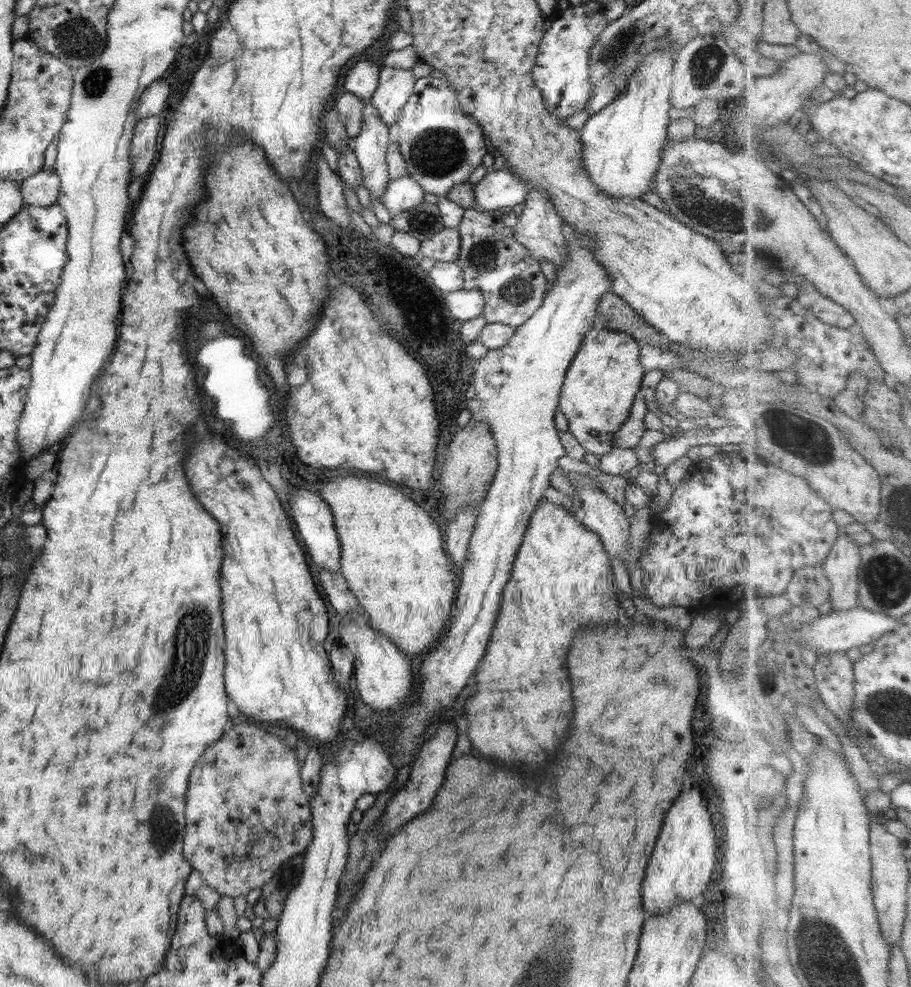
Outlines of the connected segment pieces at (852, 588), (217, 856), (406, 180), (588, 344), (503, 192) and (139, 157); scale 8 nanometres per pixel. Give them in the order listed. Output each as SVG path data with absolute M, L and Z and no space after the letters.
M842 533L824 563L827 577L834 585L830 594L832 610L852 610L863 606L859 575L863 563L861 548L851 536Z
M241 718L233 730L205 748L192 768L186 791L183 857L221 896L236 898L261 889L284 861L303 854L313 840L310 797L304 792L295 751L279 737L279 732L271 733L264 725Z
M409 174L392 179L386 187L382 204L396 216L424 201L425 190Z
M594 326L583 338L582 344L576 353L576 357L572 360L568 371L566 372L565 381L561 388L558 410L566 416L569 422L568 432L574 436L574 439L580 443L586 452L590 454L596 454L596 456L602 456L607 452L610 452L615 444L612 442L614 439L614 433L620 429L626 420L628 420L632 405L634 404L635 399L639 396L640 386L642 384L642 378L646 373L645 369L640 365L640 349L641 343L636 340L634 337L630 337L628 334L619 332L619 331L610 331L609 329L602 329L601 327Z
M510 167L487 172L473 187L475 206L480 212L499 213L502 206L523 203L529 193L527 182Z
M160 115L143 118L136 123L130 147L131 179L150 170L150 165L156 162L156 136L160 128Z

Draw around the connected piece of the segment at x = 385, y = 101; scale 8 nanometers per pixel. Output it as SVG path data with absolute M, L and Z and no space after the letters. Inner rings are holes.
M383 67L379 71L378 89L371 98L372 106L378 111L379 120L392 126L404 105L409 101L417 79L412 70Z

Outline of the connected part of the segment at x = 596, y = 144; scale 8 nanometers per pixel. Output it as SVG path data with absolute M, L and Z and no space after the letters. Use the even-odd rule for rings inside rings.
M659 46L651 52L614 102L602 111L589 116L582 129L583 169L599 192L608 196L640 198L653 188L653 178L661 161L661 152L667 145L668 111L672 108L670 93L675 50Z

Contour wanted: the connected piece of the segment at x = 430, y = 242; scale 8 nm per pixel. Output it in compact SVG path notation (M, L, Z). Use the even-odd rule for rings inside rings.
M444 227L421 241L419 252L435 261L456 263L461 251L461 238L456 228Z

